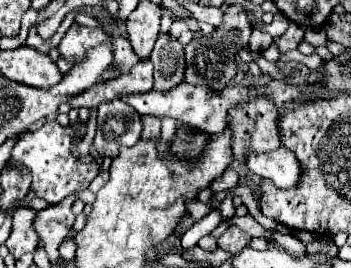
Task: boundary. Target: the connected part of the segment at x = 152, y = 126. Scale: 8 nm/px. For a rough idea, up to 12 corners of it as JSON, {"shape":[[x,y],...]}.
{"shape":[[142,115],[142,139],[160,135],[160,119]]}

